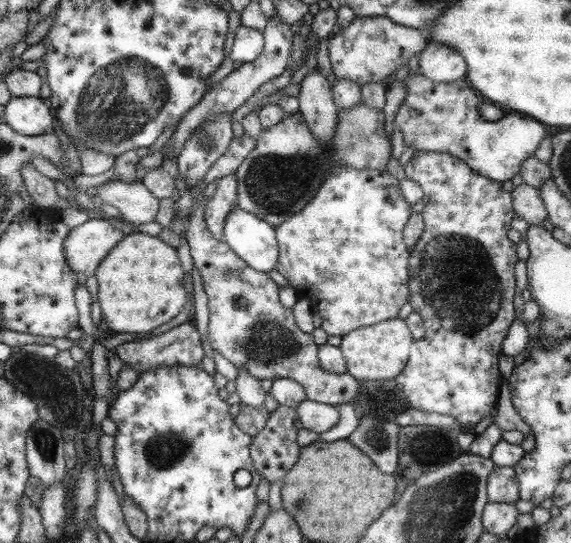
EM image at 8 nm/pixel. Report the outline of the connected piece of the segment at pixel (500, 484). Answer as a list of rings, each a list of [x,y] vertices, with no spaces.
[[[494,466],[487,479],[488,502],[513,504],[519,499],[519,482],[512,467]]]

